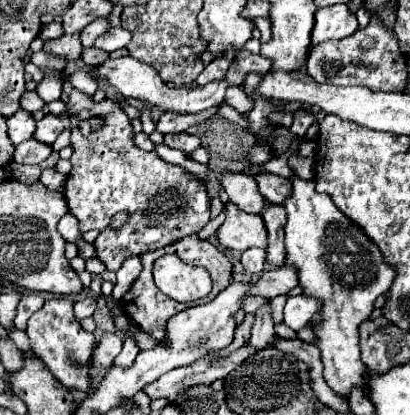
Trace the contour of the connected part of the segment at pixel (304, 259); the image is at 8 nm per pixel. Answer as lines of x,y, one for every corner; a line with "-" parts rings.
292,177
292,195
284,201
284,209
288,215
284,227
286,263
296,267
304,295
324,301
324,307
320,311
324,321
314,327
316,345
322,351
324,379
334,393
346,399
350,397
354,387
362,389
362,393
368,395
368,369
360,359
358,327
370,317
376,297
384,295
384,291
390,289
394,271
390,269
390,265
382,263
382,257
378,257
378,249
374,249
374,245
366,241
366,235
336,209
330,197
316,193
314,181

